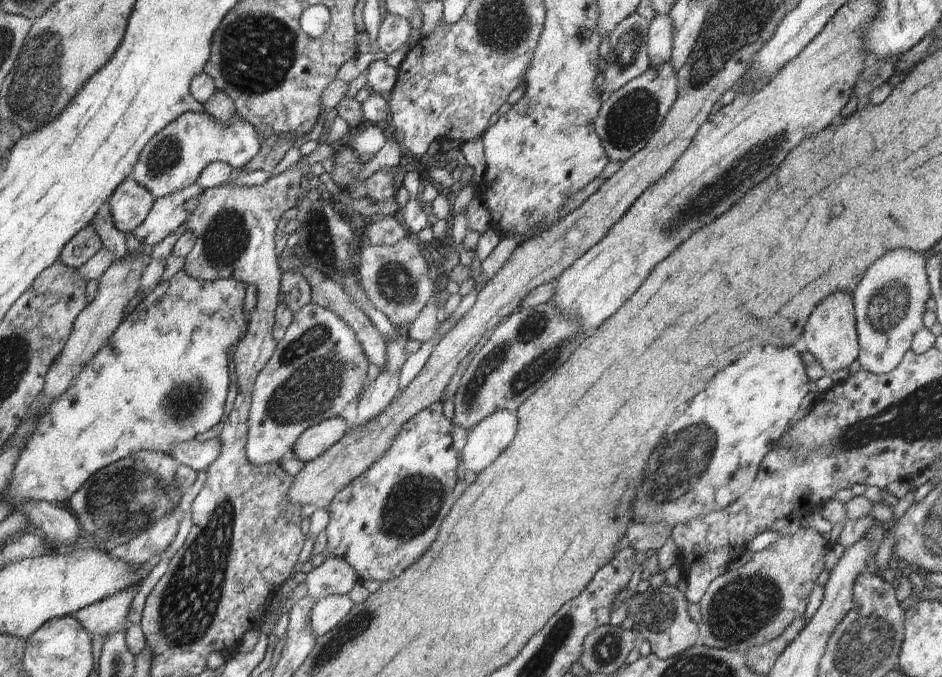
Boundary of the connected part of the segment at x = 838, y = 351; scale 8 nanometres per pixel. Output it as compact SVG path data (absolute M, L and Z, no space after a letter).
M842 292L830 294L828 298L824 298L816 306L816 310L810 314L806 330L804 330L802 338L796 342L796 350L801 353L806 351L812 353L812 356L818 360L818 364L828 372L828 375L849 368L857 359L860 350L852 298Z

